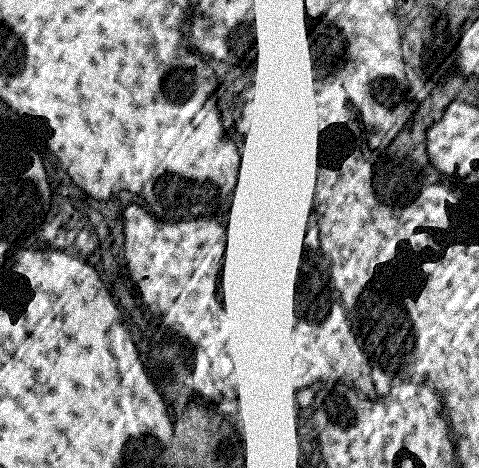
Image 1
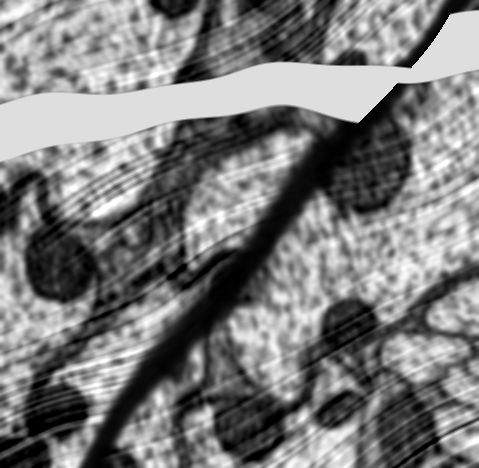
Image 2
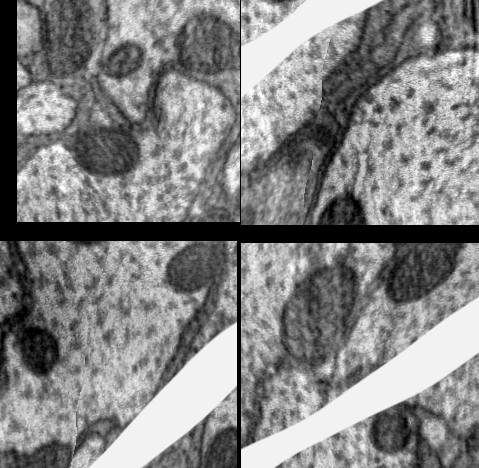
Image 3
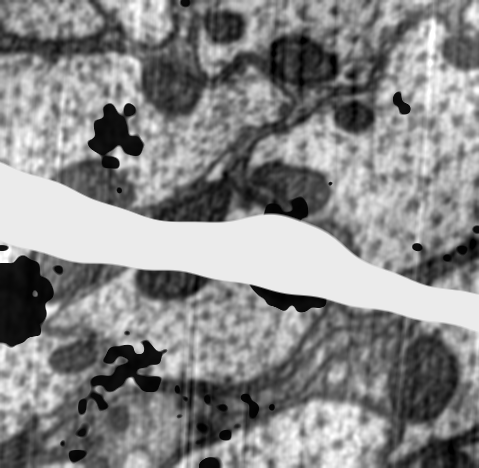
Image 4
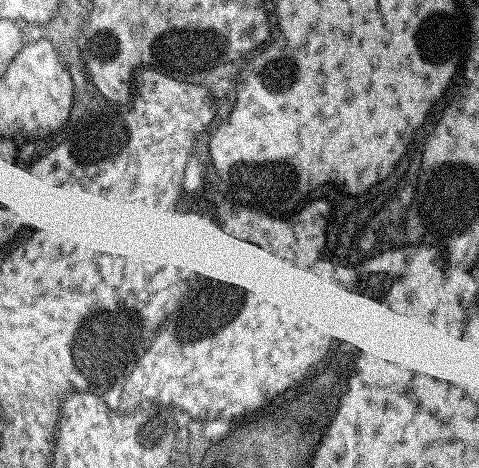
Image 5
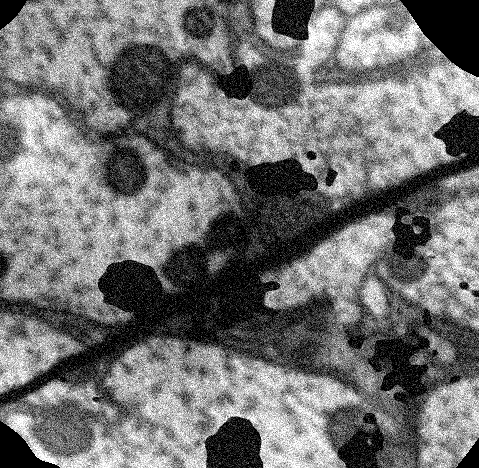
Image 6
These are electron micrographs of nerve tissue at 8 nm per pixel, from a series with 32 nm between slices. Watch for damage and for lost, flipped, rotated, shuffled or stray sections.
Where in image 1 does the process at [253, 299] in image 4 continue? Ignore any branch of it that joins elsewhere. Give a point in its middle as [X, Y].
[215, 324]

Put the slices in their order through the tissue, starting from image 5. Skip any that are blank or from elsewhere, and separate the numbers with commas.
5, 4, 1, 2, 3, 6

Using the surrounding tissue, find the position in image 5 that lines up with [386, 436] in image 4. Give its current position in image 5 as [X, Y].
[434, 265]

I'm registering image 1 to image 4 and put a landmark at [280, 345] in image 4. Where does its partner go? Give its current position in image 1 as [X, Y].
[138, 257]

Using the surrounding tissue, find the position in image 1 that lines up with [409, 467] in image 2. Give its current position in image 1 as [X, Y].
[442, 10]

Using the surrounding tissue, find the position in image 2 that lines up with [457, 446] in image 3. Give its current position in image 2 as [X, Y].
[302, 115]

